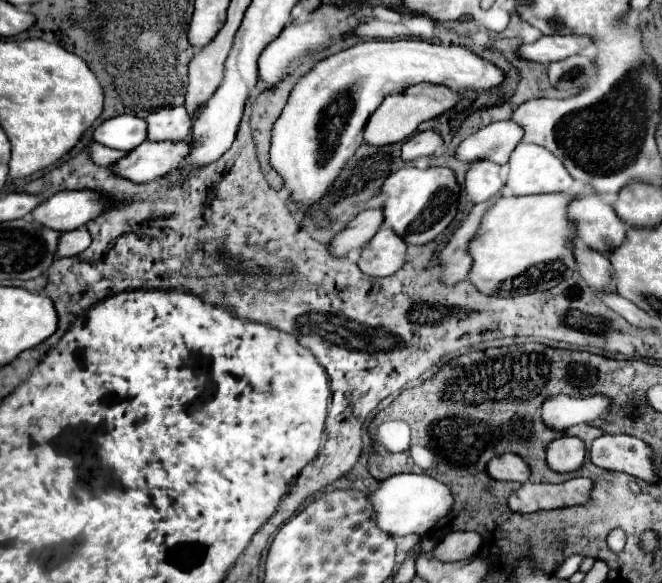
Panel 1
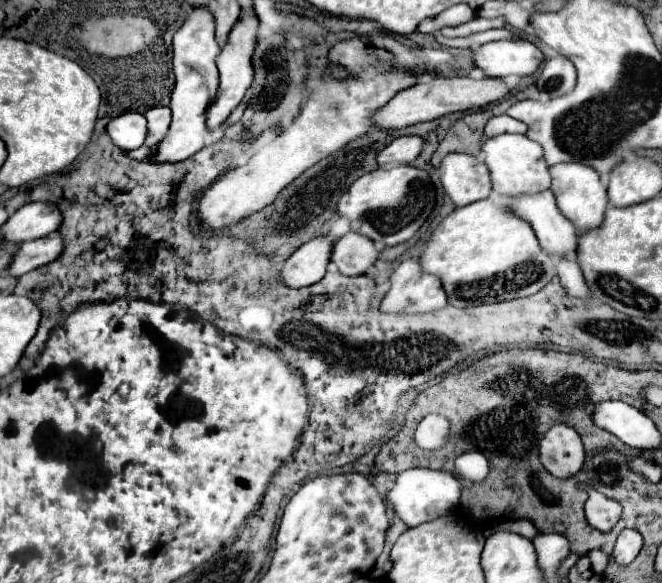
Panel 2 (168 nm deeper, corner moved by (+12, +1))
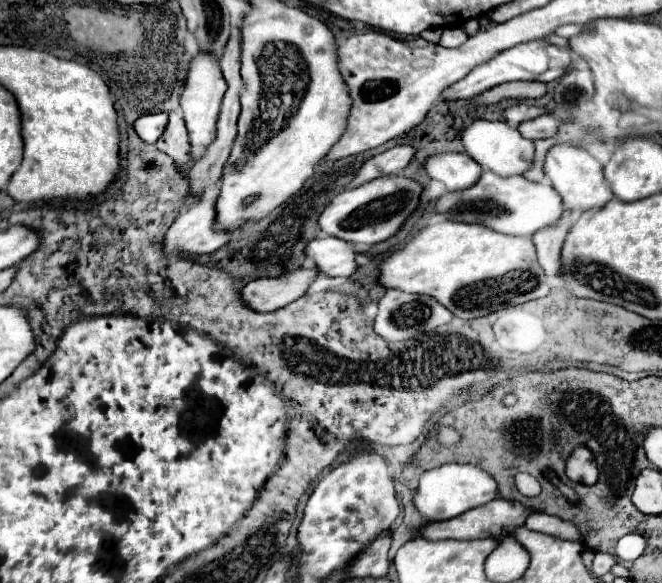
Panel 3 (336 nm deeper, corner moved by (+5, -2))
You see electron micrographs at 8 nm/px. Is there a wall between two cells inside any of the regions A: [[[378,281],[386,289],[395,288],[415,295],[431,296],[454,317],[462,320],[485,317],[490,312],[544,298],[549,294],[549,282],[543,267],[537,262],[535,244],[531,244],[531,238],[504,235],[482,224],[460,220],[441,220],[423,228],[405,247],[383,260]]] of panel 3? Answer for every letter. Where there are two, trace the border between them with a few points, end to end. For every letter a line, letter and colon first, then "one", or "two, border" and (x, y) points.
A: one

